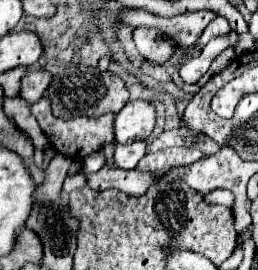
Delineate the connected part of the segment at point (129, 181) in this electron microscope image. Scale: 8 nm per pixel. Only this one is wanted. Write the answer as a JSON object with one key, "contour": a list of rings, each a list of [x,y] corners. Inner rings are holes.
{"contour":[[[103,167],[99,173],[85,173],[83,169],[79,171],[85,175],[87,179],[87,187],[95,189],[95,191],[103,191],[103,189],[121,189],[123,193],[127,195],[143,195],[151,183],[153,183],[153,177],[149,173],[143,173],[143,171],[137,171],[137,169],[131,169],[131,171],[123,171],[123,169],[109,169],[109,167]]]}

